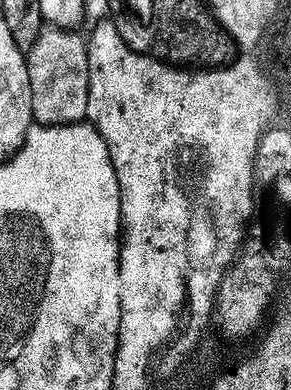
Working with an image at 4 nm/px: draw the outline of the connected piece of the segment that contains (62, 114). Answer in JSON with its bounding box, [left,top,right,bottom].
[27,31,90,128]

